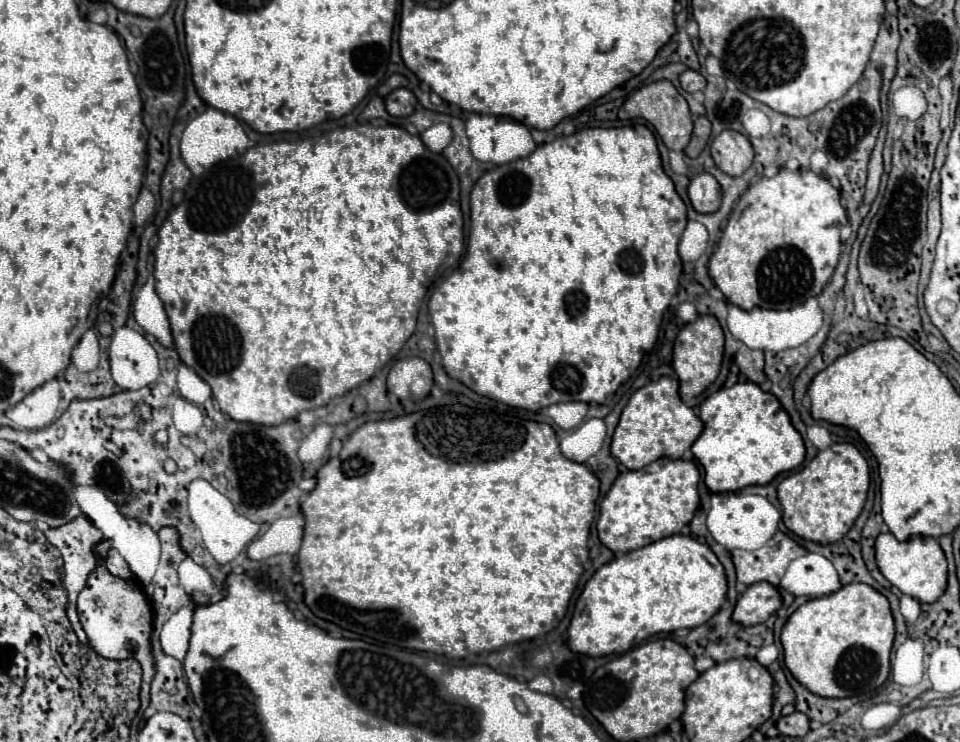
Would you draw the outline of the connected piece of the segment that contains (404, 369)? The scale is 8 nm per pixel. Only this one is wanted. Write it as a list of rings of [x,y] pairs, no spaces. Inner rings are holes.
[[[422,358],[398,360],[388,372],[388,392],[396,398],[422,400],[430,394],[432,370]]]

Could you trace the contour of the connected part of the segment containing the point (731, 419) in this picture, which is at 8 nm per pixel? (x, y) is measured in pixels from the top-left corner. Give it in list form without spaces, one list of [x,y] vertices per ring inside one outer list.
[[[738,382],[732,388],[722,388],[714,392],[700,406],[700,420],[704,422],[702,434],[692,444],[694,458],[704,468],[704,484],[712,494],[720,492],[738,492],[746,486],[764,486],[774,480],[780,472],[796,470],[804,462],[804,442],[802,436],[792,428],[790,418],[782,404],[770,394],[762,392],[760,386],[752,382]]]

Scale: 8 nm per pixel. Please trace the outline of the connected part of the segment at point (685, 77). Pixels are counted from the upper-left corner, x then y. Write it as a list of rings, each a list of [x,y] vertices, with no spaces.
[[[684,70],[682,74],[680,74],[680,86],[686,90],[686,92],[696,92],[696,90],[704,90],[704,86],[706,86],[706,78],[700,74],[700,72],[696,72],[696,70]]]

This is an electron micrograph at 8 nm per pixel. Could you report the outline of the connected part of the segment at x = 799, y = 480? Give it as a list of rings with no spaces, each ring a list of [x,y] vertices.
[[[832,444],[820,450],[816,458],[786,476],[778,486],[778,500],[782,506],[784,526],[804,538],[818,544],[832,544],[846,536],[850,522],[854,524],[864,508],[870,486],[870,472],[864,456],[852,444]]]

